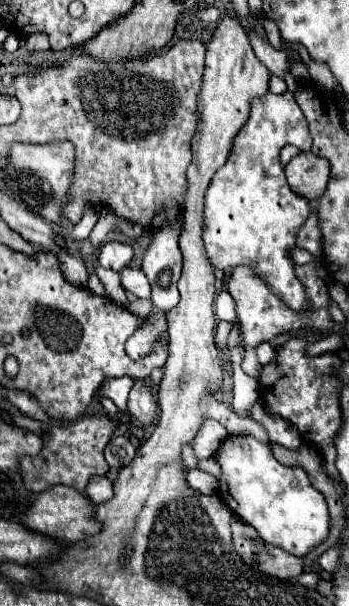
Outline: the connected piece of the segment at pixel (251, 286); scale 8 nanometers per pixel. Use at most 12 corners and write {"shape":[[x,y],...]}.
{"shape":[[297,265],[309,309],[293,311],[249,267],[229,289],[245,339],[243,371],[255,379],[257,345],[277,335],[327,333],[327,285]]}

